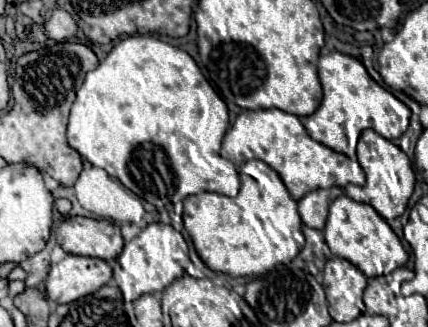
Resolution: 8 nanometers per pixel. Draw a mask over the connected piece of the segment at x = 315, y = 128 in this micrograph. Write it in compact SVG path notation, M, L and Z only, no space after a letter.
M325 52L319 56L319 80L323 84L321 106L311 114L301 118L307 134L329 146L335 152L343 152L349 158L356 158L359 134L365 128L375 130L387 140L397 140L410 123L411 110L401 100L397 100L389 90L381 88L365 70L365 66L347 54Z

